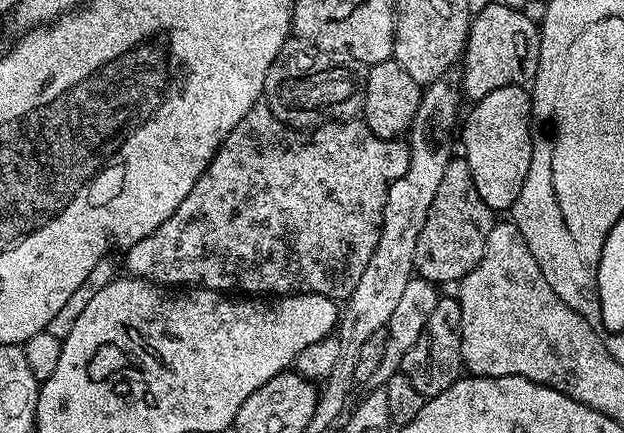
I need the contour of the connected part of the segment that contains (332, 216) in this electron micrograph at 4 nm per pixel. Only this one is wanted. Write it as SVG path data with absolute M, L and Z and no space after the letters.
M259 102L236 122L236 130L224 138L220 150L212 158L206 175L199 184L192 186L188 198L176 206L176 214L168 218L148 238L140 238L131 248L125 249L125 270L131 277L148 280L159 286L172 286L170 284L184 284L187 289L210 288L212 291L225 294L269 294L271 297L288 296L291 293L311 292L313 295L324 295L342 302L356 290L356 282L360 282L360 274L368 266L376 246L380 242L380 230L382 229L382 215L384 214L384 202L388 198L390 184L396 182L408 170L410 166L410 145L405 139L385 140L372 130L361 119L351 118L333 124L320 124L313 130L301 133L302 141L298 144L299 129L291 128L289 124L280 122L272 114L272 110L265 102Z

